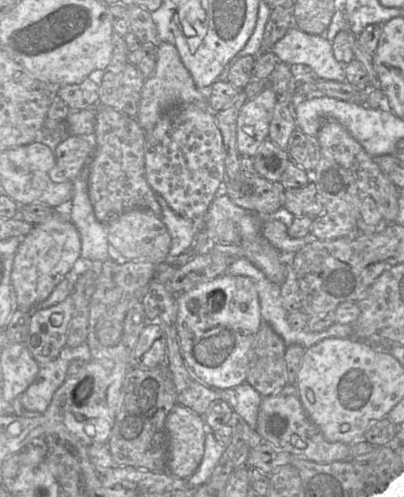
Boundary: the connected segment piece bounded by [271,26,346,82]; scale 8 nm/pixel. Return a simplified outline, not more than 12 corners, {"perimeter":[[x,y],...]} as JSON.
{"perimeter":[[293,26],[271,51],[318,79],[346,81],[332,41]]}

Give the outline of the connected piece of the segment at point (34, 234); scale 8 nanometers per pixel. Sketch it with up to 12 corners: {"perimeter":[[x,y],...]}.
{"perimeter":[[57,213],[22,237],[11,285],[32,312],[81,255],[74,224]]}

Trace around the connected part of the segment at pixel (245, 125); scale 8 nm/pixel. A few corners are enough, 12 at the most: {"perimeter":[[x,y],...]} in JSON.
{"perimeter":[[277,94],[248,99],[237,118],[237,148],[253,157],[268,138]]}

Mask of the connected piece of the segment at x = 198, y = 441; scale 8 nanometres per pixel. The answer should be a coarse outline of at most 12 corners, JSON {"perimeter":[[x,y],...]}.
{"perimeter":[[177,403],[169,412],[167,470],[187,480],[199,468],[203,416]]}

